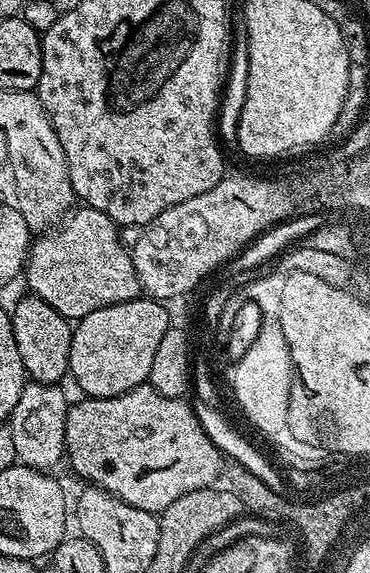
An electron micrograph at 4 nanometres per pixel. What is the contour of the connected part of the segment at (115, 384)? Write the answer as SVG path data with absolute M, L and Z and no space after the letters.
M138 297L126 303L113 303L110 307L95 309L95 313L87 313L73 327L71 341L71 357L68 374L85 390L86 396L95 399L110 399L116 395L127 393L133 387L140 387L148 380L151 373L151 361L155 358L155 349L159 349L159 341L163 341L163 333L171 326L169 311L164 302L152 297Z

